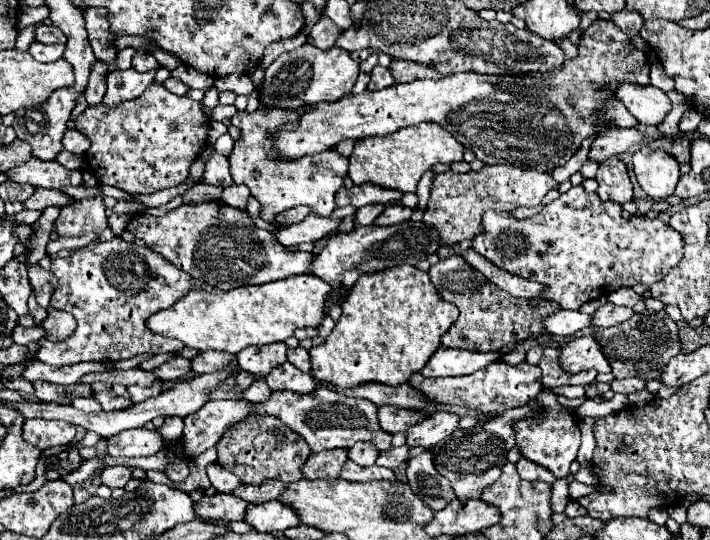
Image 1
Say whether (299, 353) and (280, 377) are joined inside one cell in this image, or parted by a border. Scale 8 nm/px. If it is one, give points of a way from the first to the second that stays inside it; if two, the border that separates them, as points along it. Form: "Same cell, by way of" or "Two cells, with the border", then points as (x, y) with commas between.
Two cells, with the border (287, 360), (290, 363), (292, 363), (292, 365), (295, 365), (298, 369), (300, 369), (300, 371), (311, 374)

